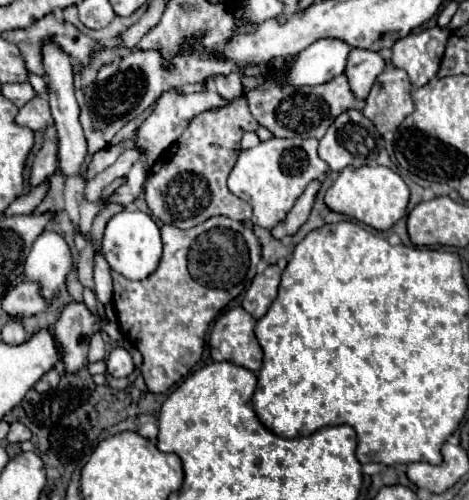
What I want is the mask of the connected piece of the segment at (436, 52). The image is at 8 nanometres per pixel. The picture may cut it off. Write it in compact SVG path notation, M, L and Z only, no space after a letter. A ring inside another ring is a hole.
M433 26L421 32L413 32L393 44L391 62L409 74L413 88L425 86L437 76L447 36L447 28Z

